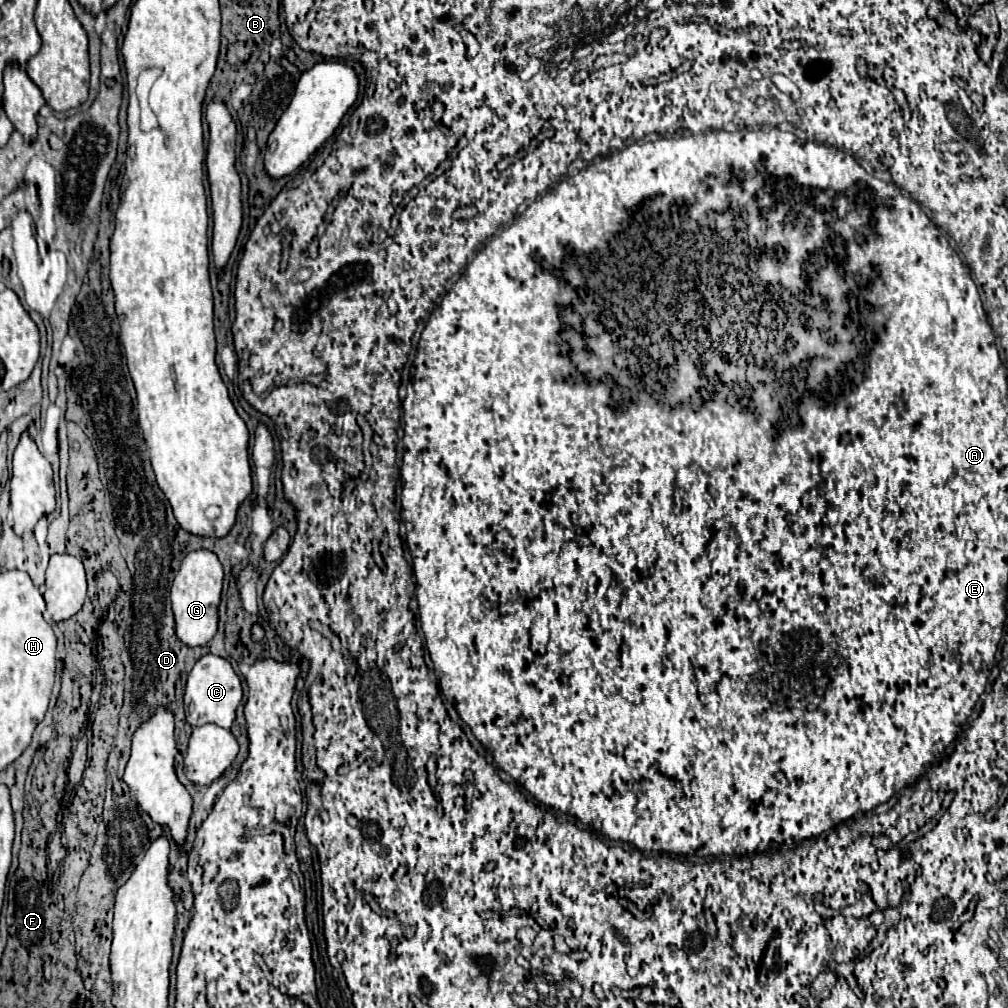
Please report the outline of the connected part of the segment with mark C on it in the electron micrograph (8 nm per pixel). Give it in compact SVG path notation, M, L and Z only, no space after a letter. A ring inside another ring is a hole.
M209 653L195 663L195 667L191 669L191 673L187 677L187 687L185 687L187 723L191 727L205 725L205 723L215 723L223 729L231 729L231 725L235 721L235 715L237 715L237 707L241 705L241 699L243 699L241 681L239 681L237 673L233 671L231 663L223 657L217 657L217 655Z

